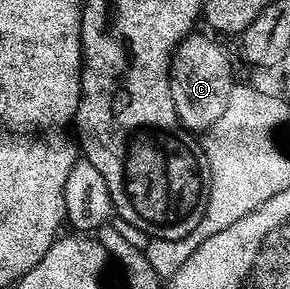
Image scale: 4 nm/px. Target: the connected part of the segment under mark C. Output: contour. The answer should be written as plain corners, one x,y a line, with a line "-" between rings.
191,32
188,37
182,39
170,56
172,104
176,104
176,112
180,116
180,120
191,132
205,132
209,130
212,124
216,124
216,120
220,120
224,108
228,108
230,89
236,84
236,78
230,71
230,58
222,51
221,44
198,33

